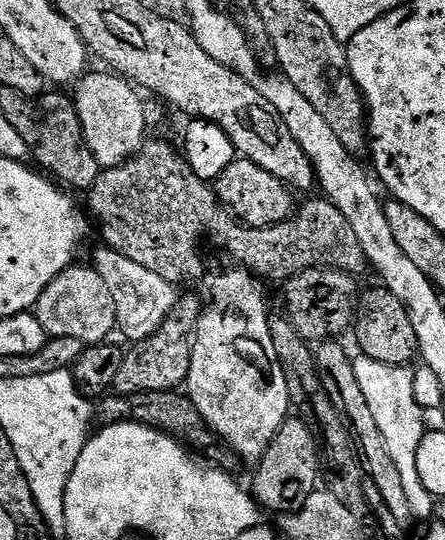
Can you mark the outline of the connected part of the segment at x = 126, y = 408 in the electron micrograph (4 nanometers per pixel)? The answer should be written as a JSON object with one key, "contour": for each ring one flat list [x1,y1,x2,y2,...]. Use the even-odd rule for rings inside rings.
{"contour":[[154,391,153,393,108,395,99,402,98,417,99,420,101,417,101,422,104,423,136,421,139,425,150,425,153,429,175,437,181,443,187,443,193,450,196,448,201,453,197,454,205,462,215,465,226,473,240,475,240,472,246,469,245,462,241,461,240,456,226,442,217,437,214,430,206,423,206,419,202,419,198,407,194,407,194,403,183,392]]}

